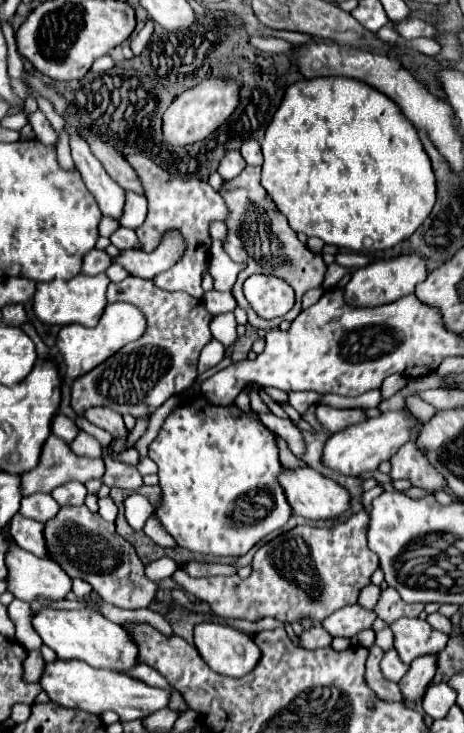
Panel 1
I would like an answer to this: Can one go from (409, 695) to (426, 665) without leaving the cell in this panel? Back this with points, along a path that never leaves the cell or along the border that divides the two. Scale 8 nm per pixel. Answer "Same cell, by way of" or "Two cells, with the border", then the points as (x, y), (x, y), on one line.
Same cell, by way of (417, 672)

